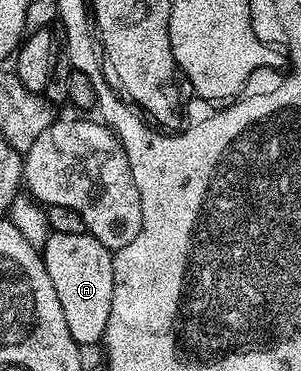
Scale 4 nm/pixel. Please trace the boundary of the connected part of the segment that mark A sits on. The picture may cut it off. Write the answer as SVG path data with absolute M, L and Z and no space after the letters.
M51 234L41 247L45 272L49 272L49 280L53 280L53 289L61 300L61 309L65 312L65 324L69 324L69 336L81 348L87 348L94 342L102 343L107 333L109 312L113 308L113 254L101 244L101 240L92 234Z

